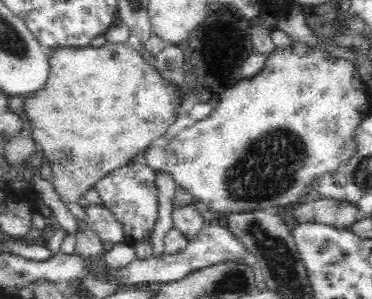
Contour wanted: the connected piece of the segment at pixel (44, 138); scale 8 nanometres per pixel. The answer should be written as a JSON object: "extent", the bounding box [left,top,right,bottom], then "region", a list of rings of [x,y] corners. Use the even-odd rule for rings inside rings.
{"extent":[24,40,198,206],"region":[[[106,40],[100,47],[90,47],[89,45],[84,48],[76,49],[56,49],[51,52],[51,70],[49,71],[49,81],[45,91],[38,93],[36,96],[24,101],[24,107],[27,107],[28,120],[32,124],[33,139],[36,144],[44,150],[44,156],[47,158],[50,167],[52,168],[52,183],[54,186],[54,193],[58,195],[58,201],[64,203],[65,206],[70,203],[79,203],[79,199],[82,198],[86,192],[94,187],[95,183],[106,177],[108,173],[115,169],[128,165],[140,152],[148,150],[154,141],[159,137],[164,137],[170,129],[170,125],[174,121],[178,121],[178,117],[182,115],[182,105],[186,100],[192,98],[195,100],[196,93],[198,93],[198,87],[190,85],[183,89],[181,85],[178,85],[176,81],[164,77],[158,69],[154,69],[155,66],[150,65],[146,59],[142,59],[140,50],[132,47],[130,41],[111,42]]]}

